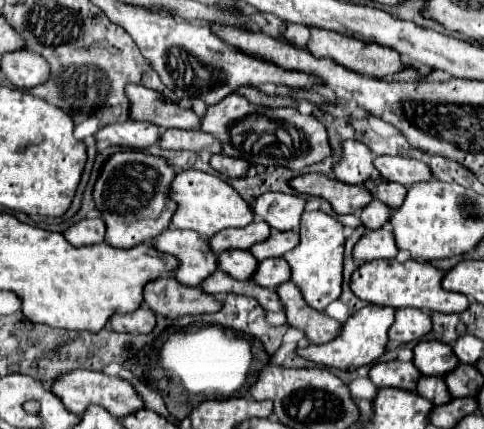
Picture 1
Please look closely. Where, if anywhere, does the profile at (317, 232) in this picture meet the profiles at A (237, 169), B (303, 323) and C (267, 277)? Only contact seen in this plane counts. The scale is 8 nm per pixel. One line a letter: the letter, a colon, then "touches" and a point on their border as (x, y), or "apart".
A: apart
B: touches (304, 297)
C: touches (289, 266)

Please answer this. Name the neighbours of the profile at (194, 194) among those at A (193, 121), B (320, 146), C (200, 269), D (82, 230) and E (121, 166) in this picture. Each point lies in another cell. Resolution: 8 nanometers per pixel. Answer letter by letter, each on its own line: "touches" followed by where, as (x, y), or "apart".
A: apart
B: apart
C: touches (191, 230)
D: apart
E: touches (172, 200)

